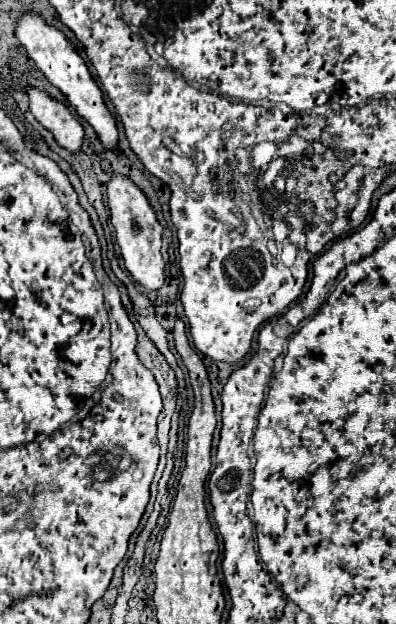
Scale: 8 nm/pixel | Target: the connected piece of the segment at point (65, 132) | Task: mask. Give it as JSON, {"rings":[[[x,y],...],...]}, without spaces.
{"rings":[[[27,87],[25,93],[29,97],[29,111],[45,129],[55,135],[55,141],[73,153],[79,151],[83,141],[83,127],[77,117],[71,115],[69,107],[53,99],[49,93],[39,91],[37,87]]]}

